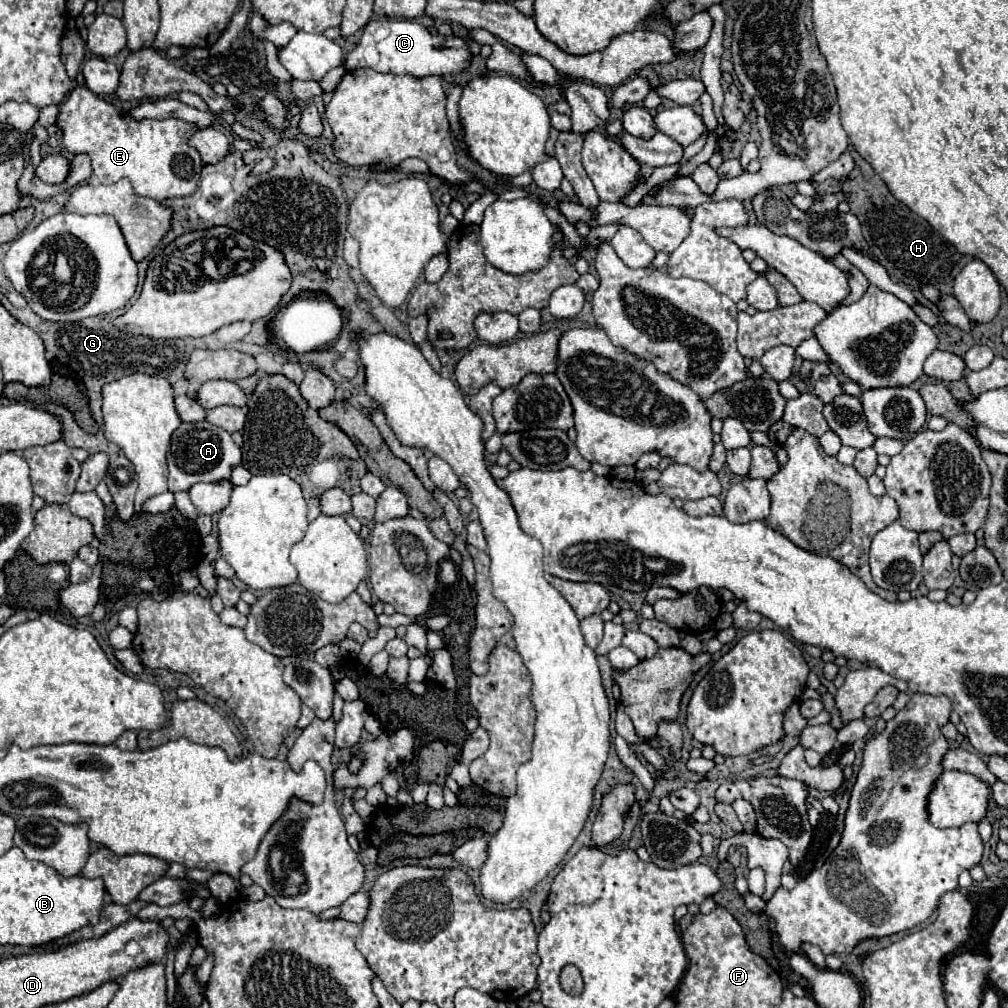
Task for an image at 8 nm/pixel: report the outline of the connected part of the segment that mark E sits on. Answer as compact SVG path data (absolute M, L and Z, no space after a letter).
M75 86L57 116L57 126L63 132L61 142L65 150L87 154L93 174L101 184L115 184L121 178L129 178L139 196L157 202L189 196L197 190L203 162L199 152L187 144L197 128L183 120L133 120L127 110L117 108L87 86Z

